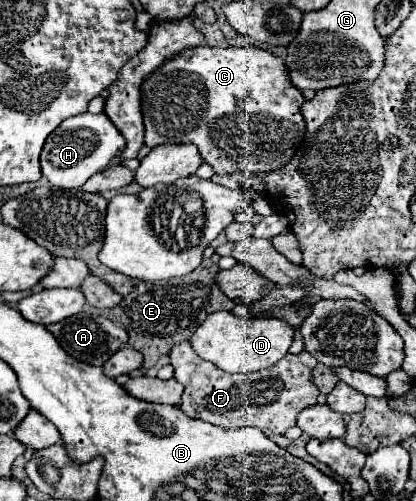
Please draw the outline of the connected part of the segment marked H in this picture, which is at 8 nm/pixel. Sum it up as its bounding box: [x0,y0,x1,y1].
[40,114,126,188]

